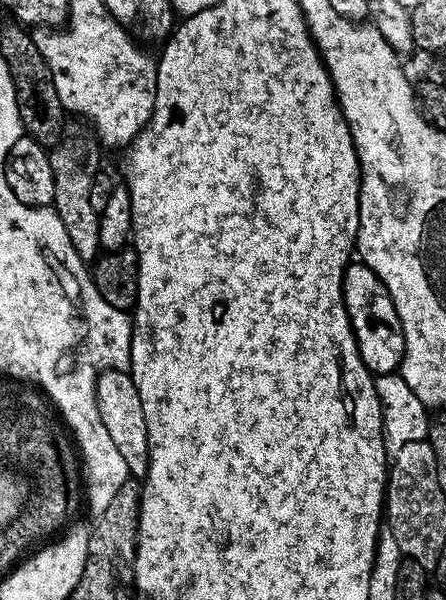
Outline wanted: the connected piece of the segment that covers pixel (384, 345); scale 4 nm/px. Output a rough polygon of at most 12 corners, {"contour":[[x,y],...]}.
{"contour":[[350,263],[341,290],[363,363],[398,372],[395,303],[371,267]]}

